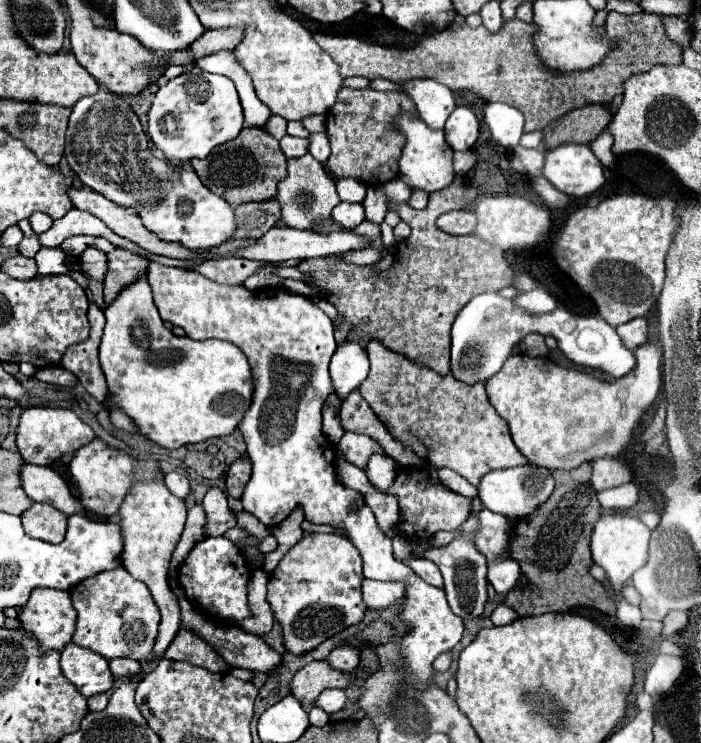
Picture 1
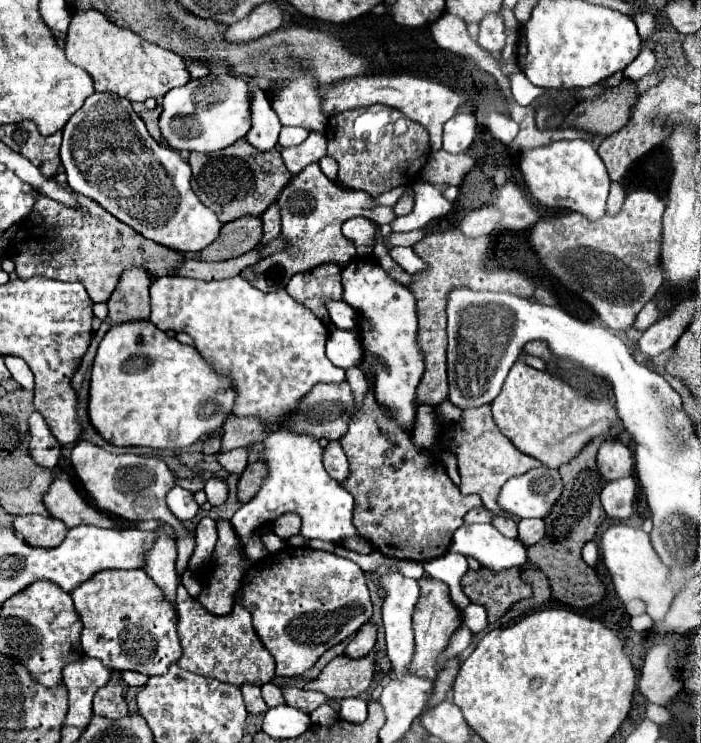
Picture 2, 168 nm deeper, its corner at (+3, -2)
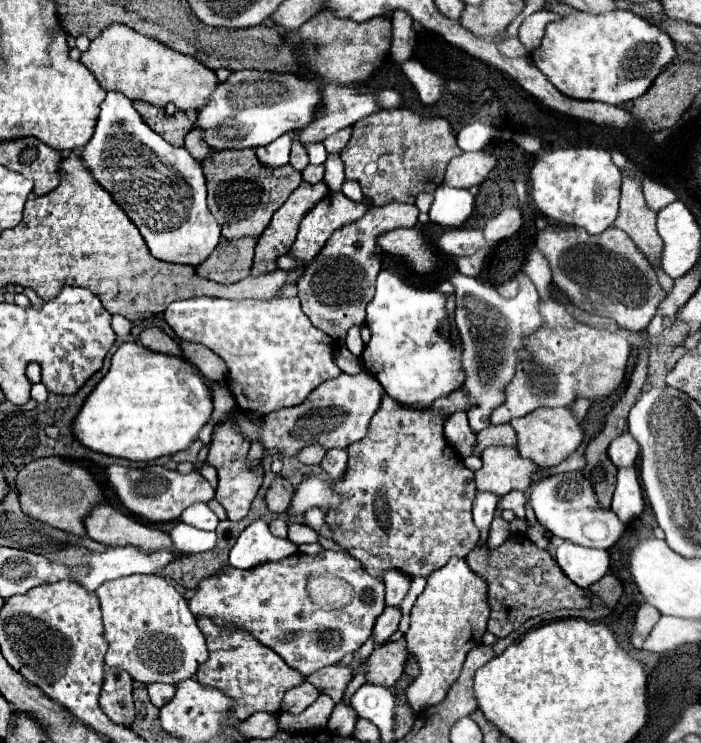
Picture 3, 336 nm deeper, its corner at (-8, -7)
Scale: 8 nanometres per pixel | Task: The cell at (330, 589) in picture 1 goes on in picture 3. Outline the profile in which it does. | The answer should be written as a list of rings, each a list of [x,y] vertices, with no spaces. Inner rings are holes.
[[[322,549],[316,555],[294,553],[280,561],[268,561],[252,569],[228,567],[200,581],[196,595],[188,601],[190,611],[196,617],[210,617],[216,625],[226,629],[244,629],[256,641],[276,651],[290,667],[300,671],[304,677],[314,671],[338,663],[346,653],[358,651],[372,633],[372,627],[384,611],[384,583],[364,571],[346,551]]]

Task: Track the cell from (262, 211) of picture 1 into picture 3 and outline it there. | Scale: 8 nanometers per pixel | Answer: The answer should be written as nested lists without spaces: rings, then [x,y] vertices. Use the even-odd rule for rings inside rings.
[[[242,237],[236,241],[222,239],[214,249],[214,253],[202,265],[196,267],[196,273],[204,279],[222,285],[238,283],[240,279],[250,275],[254,247],[256,247],[256,239],[252,237]]]

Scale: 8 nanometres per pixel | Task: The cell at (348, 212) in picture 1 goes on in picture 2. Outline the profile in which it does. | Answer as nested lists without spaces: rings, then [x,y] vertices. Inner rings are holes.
[[[355,216],[343,222],[343,236],[355,240],[359,256],[369,256],[373,252],[373,240],[377,238],[377,226],[369,218]]]

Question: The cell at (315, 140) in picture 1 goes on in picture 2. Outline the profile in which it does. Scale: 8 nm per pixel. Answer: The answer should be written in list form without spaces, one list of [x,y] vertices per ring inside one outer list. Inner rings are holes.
[[[323,156],[323,158],[319,160],[319,166],[321,166],[321,170],[323,170],[323,174],[325,174],[325,176],[329,176],[331,180],[335,180],[335,178],[337,178],[337,162],[335,162],[333,158]]]

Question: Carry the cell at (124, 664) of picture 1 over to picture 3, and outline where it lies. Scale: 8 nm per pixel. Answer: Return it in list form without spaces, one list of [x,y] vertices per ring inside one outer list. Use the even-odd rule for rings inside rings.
[[[148,685],[148,693],[150,693],[150,701],[154,707],[162,709],[176,693],[174,685]]]

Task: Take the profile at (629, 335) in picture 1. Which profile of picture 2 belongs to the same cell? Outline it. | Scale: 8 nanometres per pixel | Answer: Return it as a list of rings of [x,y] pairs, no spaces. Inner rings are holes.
[[[651,302],[651,304],[645,304],[643,310],[637,314],[637,320],[633,322],[633,328],[635,330],[647,330],[653,322],[657,320],[657,306]]]

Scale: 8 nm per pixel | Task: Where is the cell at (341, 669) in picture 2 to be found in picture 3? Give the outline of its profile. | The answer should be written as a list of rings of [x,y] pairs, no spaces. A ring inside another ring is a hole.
[[[404,637],[394,643],[378,645],[368,659],[366,681],[392,687],[404,673],[406,661],[408,661],[408,647]]]

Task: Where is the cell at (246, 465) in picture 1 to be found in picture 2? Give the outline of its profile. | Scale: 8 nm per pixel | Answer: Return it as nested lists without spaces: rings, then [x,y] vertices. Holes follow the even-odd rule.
[[[261,462],[247,464],[247,468],[241,472],[239,482],[237,482],[237,500],[239,502],[251,500],[255,496],[257,488],[261,486],[263,476],[265,476],[265,464],[261,464]]]

